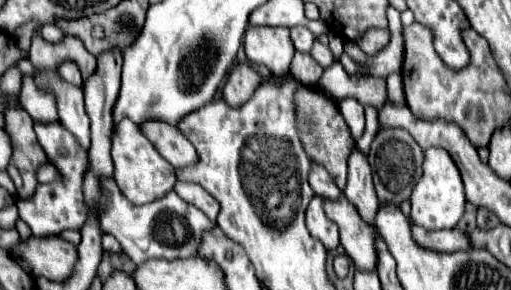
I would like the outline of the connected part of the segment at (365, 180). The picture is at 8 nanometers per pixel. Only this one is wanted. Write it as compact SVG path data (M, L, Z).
M354 150L348 158L348 184L346 198L356 206L360 218L374 228L374 216L378 212L378 198L372 186L372 170L364 154Z

